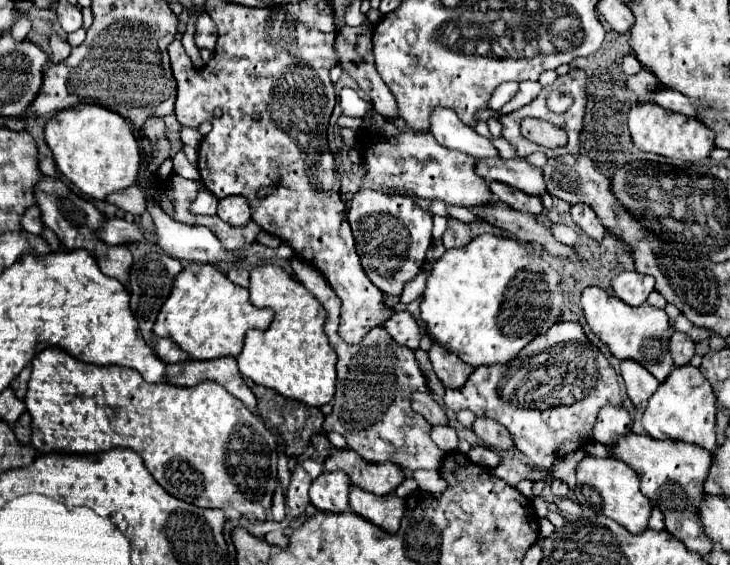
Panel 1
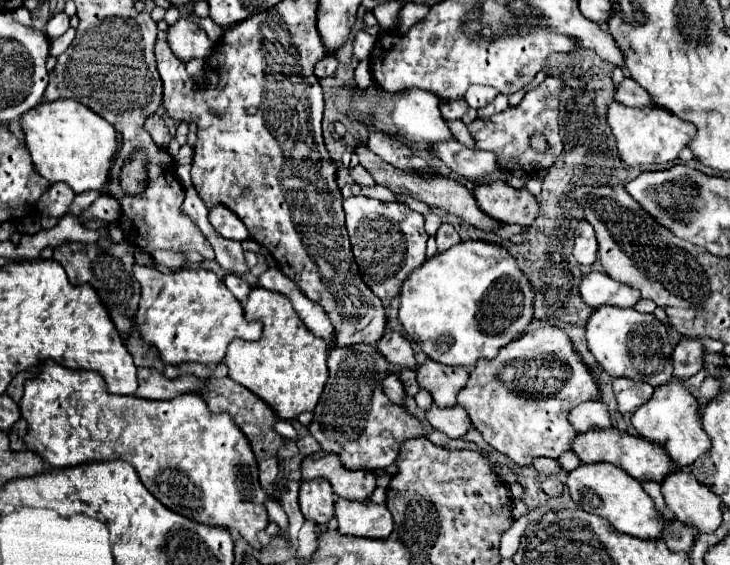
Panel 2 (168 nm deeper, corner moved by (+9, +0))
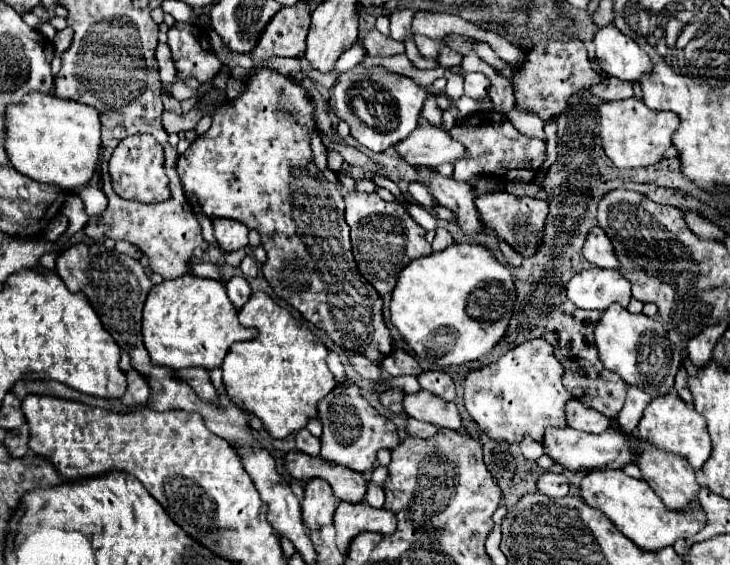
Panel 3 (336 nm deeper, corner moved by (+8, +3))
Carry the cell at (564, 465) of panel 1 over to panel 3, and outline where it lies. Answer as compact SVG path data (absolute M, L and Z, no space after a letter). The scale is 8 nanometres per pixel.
M527 438L525 442L521 442L521 452L523 452L523 456L525 456L527 460L535 462L537 458L541 458L541 456L545 454L545 448L543 448L543 444L533 442L531 438Z

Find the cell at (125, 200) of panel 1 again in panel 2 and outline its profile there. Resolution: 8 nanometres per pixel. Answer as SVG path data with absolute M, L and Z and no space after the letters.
M84 191L84 193L76 195L74 201L72 201L72 205L70 205L70 209L68 209L68 215L80 215L80 213L82 213L86 207L90 207L98 197L100 197L100 193L96 193L96 191Z

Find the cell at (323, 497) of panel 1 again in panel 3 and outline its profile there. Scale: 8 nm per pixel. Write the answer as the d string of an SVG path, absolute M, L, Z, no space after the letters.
M313 478L305 484L305 498L303 498L303 522L309 530L319 530L325 524L333 522L337 498L329 482L321 478Z

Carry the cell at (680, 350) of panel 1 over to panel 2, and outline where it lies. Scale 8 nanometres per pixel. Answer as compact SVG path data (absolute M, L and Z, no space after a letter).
M682 339L672 353L674 377L680 381L690 379L704 367L704 345L696 339Z

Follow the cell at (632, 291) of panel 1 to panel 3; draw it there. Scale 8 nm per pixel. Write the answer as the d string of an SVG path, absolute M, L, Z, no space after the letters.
M583 270L575 274L565 288L567 298L585 310L605 310L613 302L627 306L631 300L631 286L617 270Z

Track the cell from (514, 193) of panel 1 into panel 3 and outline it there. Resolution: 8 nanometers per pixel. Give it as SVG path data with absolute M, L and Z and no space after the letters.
M487 192L475 198L475 206L483 224L489 226L501 240L511 244L521 256L527 258L541 244L541 230L543 230L545 216L549 212L545 200L537 200L529 196L515 196L509 192Z

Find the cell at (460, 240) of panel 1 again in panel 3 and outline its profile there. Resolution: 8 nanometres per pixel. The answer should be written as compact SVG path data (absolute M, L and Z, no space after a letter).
M437 228L437 234L435 234L435 240L433 240L433 250L435 252L439 252L439 250L445 250L447 246L451 246L451 244L455 244L455 240L453 240L453 236L449 234L449 230L445 230L445 228Z

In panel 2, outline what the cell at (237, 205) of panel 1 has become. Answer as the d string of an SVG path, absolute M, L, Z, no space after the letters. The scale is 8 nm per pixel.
M216 205L210 209L208 219L212 223L212 227L224 237L224 239L232 239L232 241L244 241L248 239L248 229L244 227L244 223L224 205Z

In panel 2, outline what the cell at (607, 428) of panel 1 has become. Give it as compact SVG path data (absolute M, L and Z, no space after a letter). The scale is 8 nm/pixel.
M600 399L580 403L578 407L574 407L568 413L568 421L576 429L576 433L586 433L590 429L608 429L608 427L612 427L608 409Z

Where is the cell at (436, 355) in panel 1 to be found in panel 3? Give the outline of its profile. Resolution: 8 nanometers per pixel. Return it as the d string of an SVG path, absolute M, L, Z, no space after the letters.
M427 370L427 372L419 374L417 380L419 380L423 390L427 390L427 392L431 392L431 394L447 400L447 402L455 400L455 382L451 380L451 376L447 372Z

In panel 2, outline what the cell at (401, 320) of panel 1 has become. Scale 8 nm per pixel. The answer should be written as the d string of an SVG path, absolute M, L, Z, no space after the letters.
M386 331L384 337L376 343L380 355L396 369L418 369L420 365L414 359L414 351L410 347L410 341L406 341L396 331Z

